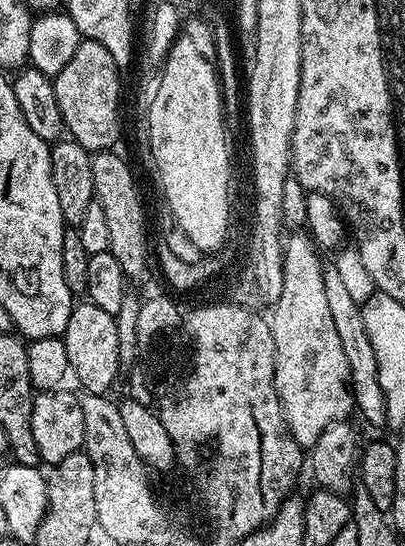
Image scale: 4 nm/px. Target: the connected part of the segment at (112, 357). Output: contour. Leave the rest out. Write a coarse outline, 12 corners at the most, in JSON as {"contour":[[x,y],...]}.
{"contour":[[72,306],[61,336],[70,374],[107,395],[121,374],[115,317]]}

